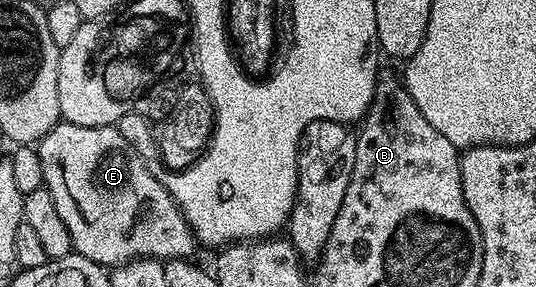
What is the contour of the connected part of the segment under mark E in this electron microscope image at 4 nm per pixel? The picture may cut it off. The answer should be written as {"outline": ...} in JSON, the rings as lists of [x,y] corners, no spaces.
{"outline":[[[61,122],[38,141],[44,187],[50,198],[54,198],[54,206],[58,206],[62,222],[66,222],[66,230],[70,230],[75,255],[90,258],[92,264],[101,266],[129,264],[131,260],[145,258],[163,262],[195,257],[198,241],[182,210],[166,186],[158,182],[155,171],[151,167],[148,169],[149,161],[126,142],[124,132],[118,129],[116,126],[91,128]]]}

